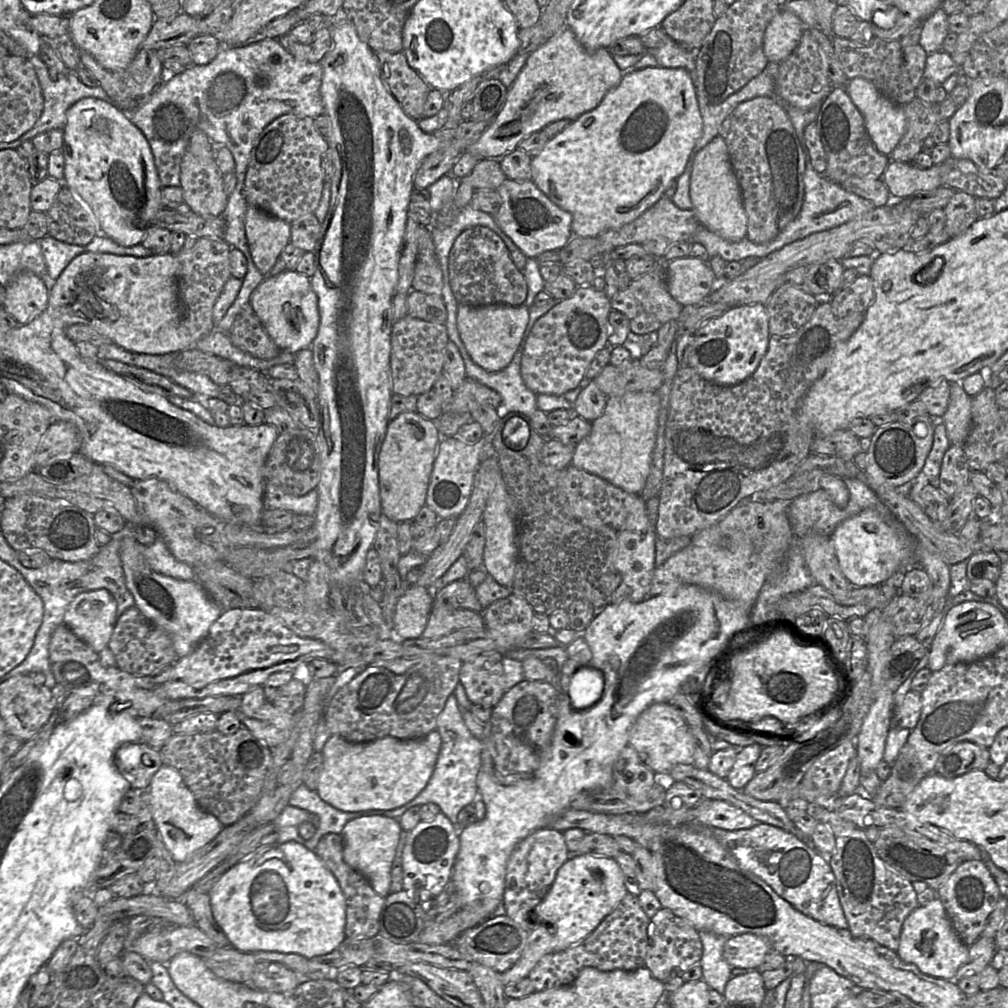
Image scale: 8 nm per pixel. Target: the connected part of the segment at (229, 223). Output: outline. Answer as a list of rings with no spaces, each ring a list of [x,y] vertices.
[[[273,38],[239,46],[223,46],[208,64],[191,65],[170,79],[165,78],[149,97],[127,114],[143,132],[151,147],[162,187],[180,186],[181,161],[195,131],[204,132],[215,145],[224,145],[230,150],[235,161],[236,185],[221,214],[226,223],[224,241],[243,252],[246,258],[252,258],[245,231],[248,203],[244,196],[244,181],[253,143],[263,129],[279,116],[294,114],[314,119],[325,114],[320,93],[322,77],[323,68],[320,63],[296,59]]]

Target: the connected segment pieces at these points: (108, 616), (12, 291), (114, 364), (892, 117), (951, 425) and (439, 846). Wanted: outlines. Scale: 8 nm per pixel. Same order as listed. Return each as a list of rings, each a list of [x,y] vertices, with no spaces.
[[[106,589],[77,595],[68,607],[63,624],[99,653],[108,647],[117,615],[117,602]]]
[[[30,271],[15,274],[5,286],[3,307],[19,325],[24,325],[43,313],[49,300],[44,281]]]
[[[98,358],[98,360],[107,369],[134,382],[145,391],[156,392],[166,397],[177,395],[184,398],[197,398],[197,396],[188,388],[149,369],[126,364],[113,359]]]
[[[864,78],[848,80],[846,92],[861,113],[865,129],[876,149],[889,156],[907,127],[903,105],[885,97]]]
[[[960,382],[951,383],[949,404],[940,419],[946,427],[951,444],[963,446],[969,435],[972,423],[972,397],[963,389]]]
[[[442,812],[430,821],[420,821],[409,833],[402,850],[403,890],[416,902],[429,904],[450,882],[452,869],[460,850],[459,828]]]

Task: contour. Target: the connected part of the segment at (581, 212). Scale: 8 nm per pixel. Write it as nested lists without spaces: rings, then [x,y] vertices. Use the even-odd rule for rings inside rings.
[[[659,66],[628,70],[623,73],[619,84],[604,96],[596,108],[582,114],[560,133],[550,138],[542,151],[531,160],[531,180],[555,205],[572,215],[573,236],[597,237],[606,230],[619,229],[638,218],[664,195],[671,182],[676,181],[682,175],[696,142],[702,136],[703,121],[699,112],[696,88],[687,70]]]

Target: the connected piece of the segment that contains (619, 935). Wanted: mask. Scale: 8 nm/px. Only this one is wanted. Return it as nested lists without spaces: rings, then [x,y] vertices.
[[[628,892],[590,935],[566,950],[543,956],[530,971],[528,978],[538,992],[571,984],[579,972],[586,967],[601,971],[631,971],[643,967],[649,923],[650,918],[643,911],[638,897]]]

